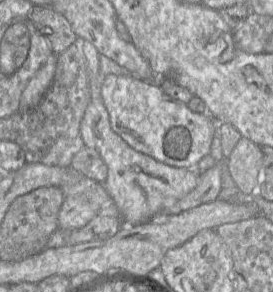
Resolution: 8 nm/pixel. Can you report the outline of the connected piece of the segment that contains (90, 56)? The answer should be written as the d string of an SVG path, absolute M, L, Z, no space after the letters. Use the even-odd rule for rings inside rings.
M77 39L86 58L90 102L80 124L84 146L95 149L108 169L103 183L119 210L119 216L126 226L144 223L186 196L197 185L200 171L197 168L177 168L159 162L153 157L134 150L110 125L107 109L101 96L102 74L96 47L87 40Z

